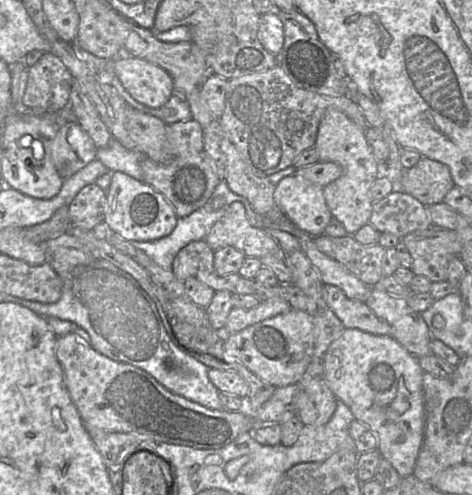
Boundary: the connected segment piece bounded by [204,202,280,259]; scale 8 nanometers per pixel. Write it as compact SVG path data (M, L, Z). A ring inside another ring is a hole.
M234 202L228 206L222 218L213 225L204 241L214 251L231 246L242 251L246 257L255 257L258 259L280 248L276 240L268 234L266 229L251 225L245 206L241 202Z

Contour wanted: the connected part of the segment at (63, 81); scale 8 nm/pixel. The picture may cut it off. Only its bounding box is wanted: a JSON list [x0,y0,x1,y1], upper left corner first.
[22,53,73,112]

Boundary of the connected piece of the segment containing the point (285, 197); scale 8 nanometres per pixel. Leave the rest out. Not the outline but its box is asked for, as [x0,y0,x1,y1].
[274,176,332,237]

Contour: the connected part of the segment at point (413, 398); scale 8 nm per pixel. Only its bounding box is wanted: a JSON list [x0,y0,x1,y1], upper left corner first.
[324,329,425,477]

